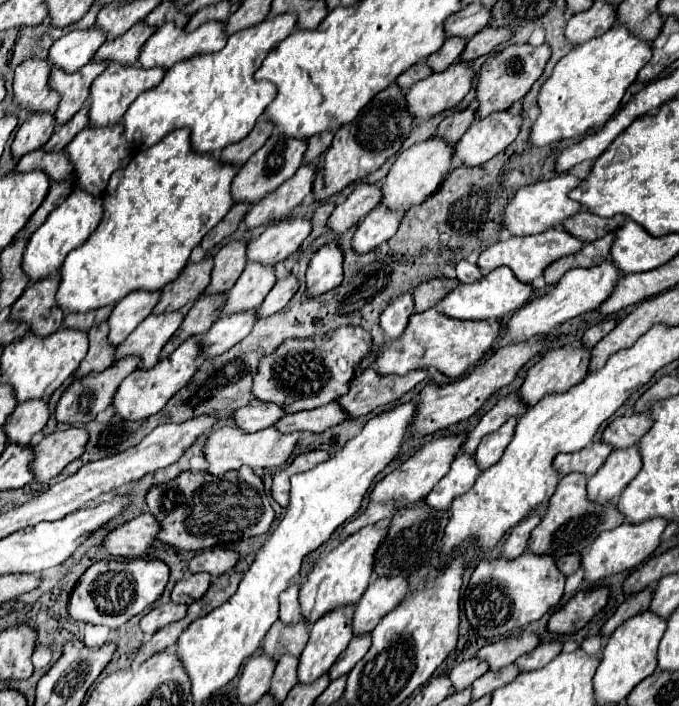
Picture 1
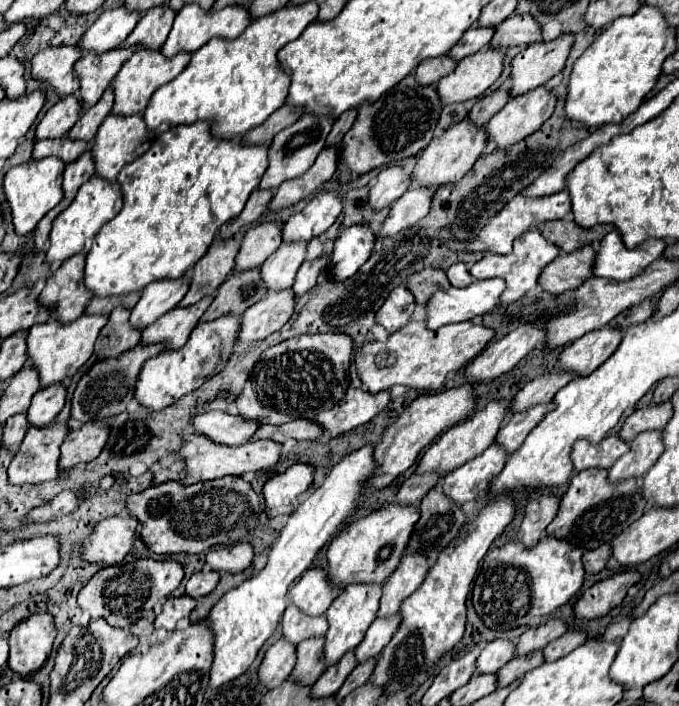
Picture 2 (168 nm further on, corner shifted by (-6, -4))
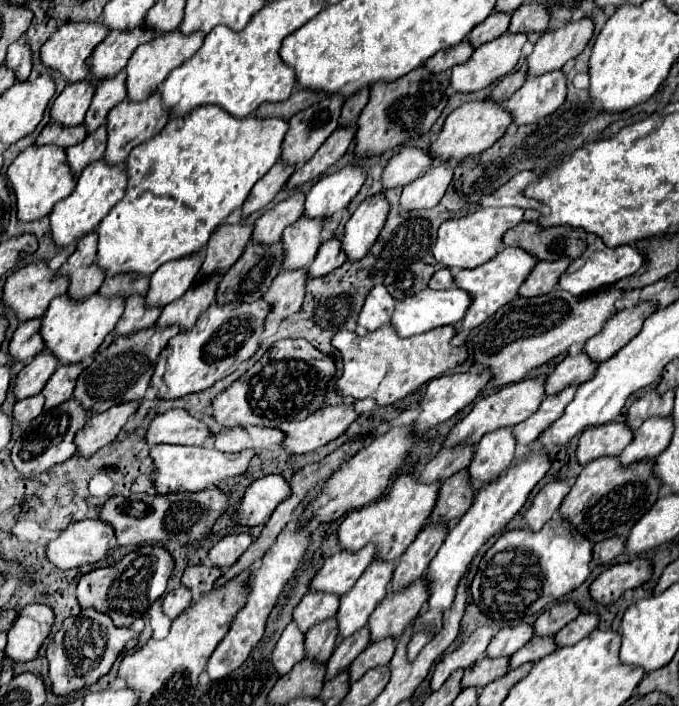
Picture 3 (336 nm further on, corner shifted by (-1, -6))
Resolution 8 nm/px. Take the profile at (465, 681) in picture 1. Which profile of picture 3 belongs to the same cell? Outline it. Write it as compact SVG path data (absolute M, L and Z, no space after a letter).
M519 624L519 626L513 626L513 628L501 628L493 636L493 640L489 642L485 656L493 656L493 658L505 656L505 658L509 658L521 646L525 646L531 638L533 638L533 628L529 624Z

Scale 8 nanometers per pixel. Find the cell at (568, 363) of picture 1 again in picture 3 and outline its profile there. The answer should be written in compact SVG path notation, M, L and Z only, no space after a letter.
M637 304L633 308L627 310L619 310L615 312L603 326L603 330L595 336L591 336L583 350L587 352L587 356L591 356L591 360L595 364L603 362L605 358L613 356L615 352L619 352L639 330L643 320L655 312L653 304Z

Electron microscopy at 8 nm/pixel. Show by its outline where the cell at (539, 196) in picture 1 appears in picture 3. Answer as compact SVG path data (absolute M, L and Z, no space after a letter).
M481 208L471 216L459 220L447 220L439 228L439 238L435 242L435 260L445 268L475 268L497 256L503 248L503 234L517 226L519 222L537 222L541 212L537 210L523 210L523 208Z

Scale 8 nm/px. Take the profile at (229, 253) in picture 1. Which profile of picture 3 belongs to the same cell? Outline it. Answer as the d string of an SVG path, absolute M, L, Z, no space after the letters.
M293 194L291 198L283 200L275 208L267 210L253 226L253 244L277 244L281 240L283 230L297 222L299 216L303 214L303 204L305 196L303 194Z

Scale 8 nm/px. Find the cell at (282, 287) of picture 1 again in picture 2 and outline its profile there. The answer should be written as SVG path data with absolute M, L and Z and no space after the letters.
M320 256L320 258L314 258L310 262L304 262L296 274L296 282L294 282L294 292L296 296L300 298L302 294L306 294L314 284L316 284L316 278L322 270L326 270L330 264L330 256Z

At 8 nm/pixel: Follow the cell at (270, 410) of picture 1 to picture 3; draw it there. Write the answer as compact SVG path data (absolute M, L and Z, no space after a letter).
M167 410L159 414L149 430L147 444L185 444L185 446L205 446L213 440L209 426L193 418L187 410Z

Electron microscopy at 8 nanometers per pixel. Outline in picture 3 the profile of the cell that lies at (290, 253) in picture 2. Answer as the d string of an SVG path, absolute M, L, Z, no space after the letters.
M299 218L295 224L285 228L283 232L285 260L281 264L281 270L297 270L313 262L321 244L319 240L321 226L323 226L321 220Z

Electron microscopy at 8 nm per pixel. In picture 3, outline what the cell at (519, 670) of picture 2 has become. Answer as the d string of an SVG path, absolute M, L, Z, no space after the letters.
M533 636L533 640L529 640L529 644L525 644L521 650L517 650L513 656L511 656L511 664L509 668L519 668L521 664L525 662L539 662L543 656L555 652L555 642L553 638L545 636Z

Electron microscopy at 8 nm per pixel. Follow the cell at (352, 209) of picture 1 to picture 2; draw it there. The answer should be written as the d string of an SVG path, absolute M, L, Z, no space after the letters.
M402 166L382 168L376 178L376 184L370 186L370 206L376 210L390 206L410 188L410 184L410 174Z

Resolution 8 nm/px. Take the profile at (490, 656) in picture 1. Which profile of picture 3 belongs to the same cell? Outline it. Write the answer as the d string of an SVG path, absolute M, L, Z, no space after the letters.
M573 602L553 604L549 610L541 612L539 618L535 620L533 624L535 636L555 636L561 628L565 628L565 624L575 620L577 614L579 614L579 608Z

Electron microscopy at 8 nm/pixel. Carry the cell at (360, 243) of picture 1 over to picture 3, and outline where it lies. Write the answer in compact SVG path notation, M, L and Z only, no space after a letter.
M449 162L435 164L419 180L415 180L403 188L403 194L399 200L399 210L411 212L411 210L433 208L443 198L451 178L453 178L453 168Z

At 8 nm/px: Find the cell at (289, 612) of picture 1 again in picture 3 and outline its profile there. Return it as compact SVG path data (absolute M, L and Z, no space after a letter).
M365 546L355 554L337 552L335 556L327 558L321 570L313 576L309 592L329 592L335 596L343 596L365 572L367 564L373 562L373 556L375 556L373 546Z

